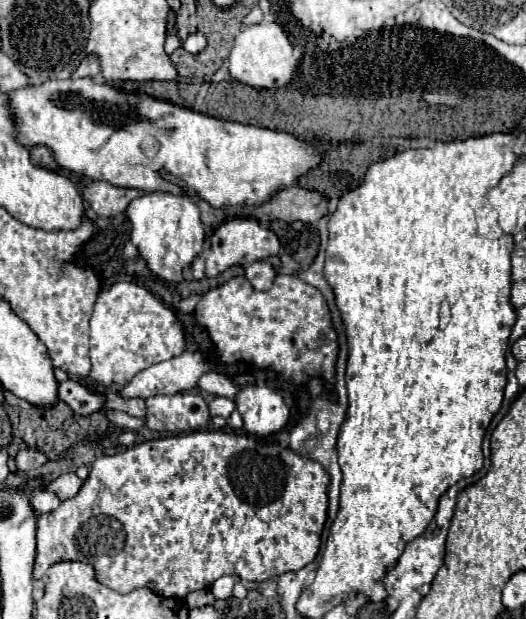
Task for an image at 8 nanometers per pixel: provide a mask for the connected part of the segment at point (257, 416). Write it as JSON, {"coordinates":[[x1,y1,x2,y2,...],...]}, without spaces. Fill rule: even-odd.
{"coordinates":[[270,387,240,389,236,409,244,419,244,429,256,437,268,437,282,431,290,417,284,399]]}

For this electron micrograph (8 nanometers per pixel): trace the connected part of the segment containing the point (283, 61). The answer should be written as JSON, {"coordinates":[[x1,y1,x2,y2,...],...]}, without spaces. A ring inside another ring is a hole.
{"coordinates":[[258,23,244,27,234,39,228,61,230,61,230,75,236,81,242,81,252,87,266,87,266,89,278,89,286,85,298,65,298,61,292,55,292,43,286,31,278,23]]}

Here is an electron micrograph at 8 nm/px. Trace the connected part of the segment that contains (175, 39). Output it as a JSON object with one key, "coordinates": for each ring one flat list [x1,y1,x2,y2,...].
{"coordinates":[[172,25,172,27,168,29,168,35,166,35,166,53,174,53,180,45,182,45,182,39,180,39,180,35,178,35,178,27]]}

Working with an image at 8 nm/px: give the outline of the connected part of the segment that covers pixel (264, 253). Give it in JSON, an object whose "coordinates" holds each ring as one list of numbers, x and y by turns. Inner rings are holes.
{"coordinates":[[234,217,216,227,216,231,210,237,210,247,202,251,202,257,206,261,206,277,216,277,218,273,226,271,232,265,264,261,278,253,280,253,280,241,276,233,272,233,270,229,264,229,254,217]]}

